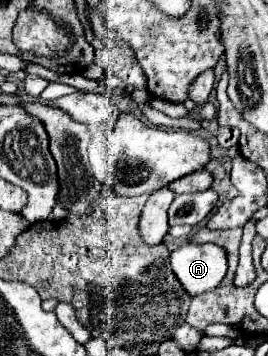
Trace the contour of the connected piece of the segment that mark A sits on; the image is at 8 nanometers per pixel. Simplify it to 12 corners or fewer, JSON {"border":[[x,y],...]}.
{"border":[[184,243],[170,263],[192,297],[216,289],[228,271],[214,243]]}

